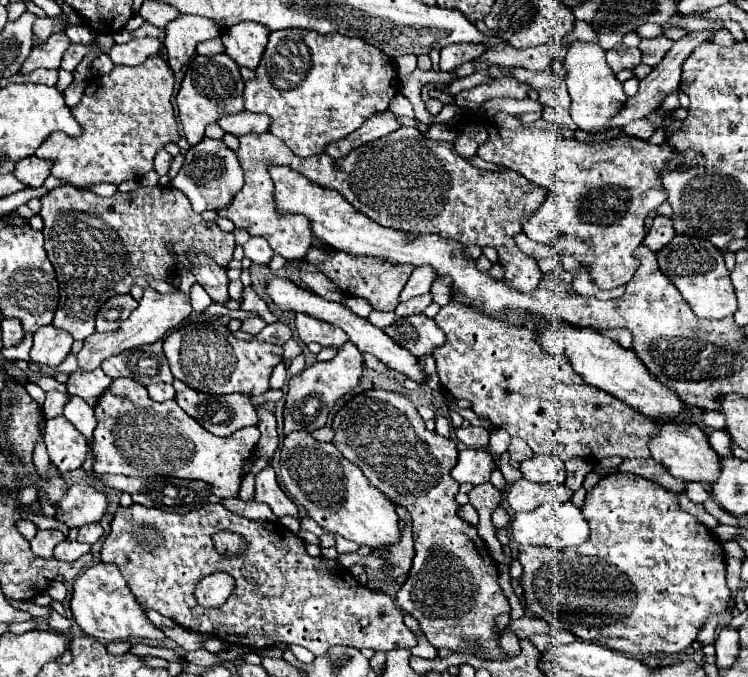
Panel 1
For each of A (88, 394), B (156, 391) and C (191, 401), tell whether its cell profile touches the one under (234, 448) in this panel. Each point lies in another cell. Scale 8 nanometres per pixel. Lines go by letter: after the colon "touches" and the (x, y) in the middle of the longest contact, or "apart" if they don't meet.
A: touches (103, 392)
B: touches (154, 399)
C: touches (204, 427)

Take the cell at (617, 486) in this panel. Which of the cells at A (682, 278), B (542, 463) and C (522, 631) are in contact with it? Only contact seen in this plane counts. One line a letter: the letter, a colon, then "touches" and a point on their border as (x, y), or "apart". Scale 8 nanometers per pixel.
A: apart
B: apart
C: touches (542, 619)

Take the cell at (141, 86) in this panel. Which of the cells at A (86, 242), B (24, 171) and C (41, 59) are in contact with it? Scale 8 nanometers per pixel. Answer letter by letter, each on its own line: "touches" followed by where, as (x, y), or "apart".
A: touches (75, 186)
B: touches (46, 160)
C: apart

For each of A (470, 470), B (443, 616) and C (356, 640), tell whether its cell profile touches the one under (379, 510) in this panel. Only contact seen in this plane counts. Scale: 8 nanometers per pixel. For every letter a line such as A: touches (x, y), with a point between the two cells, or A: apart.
A: apart
B: touches (363, 473)
C: apart

